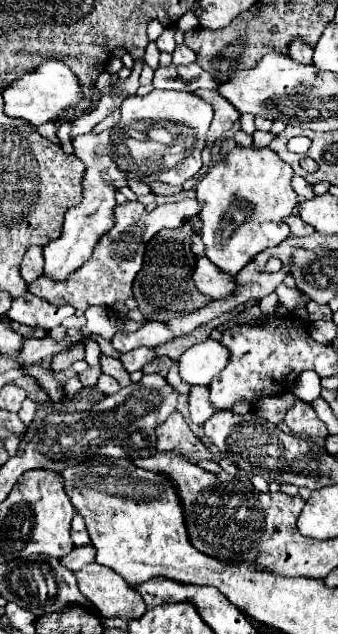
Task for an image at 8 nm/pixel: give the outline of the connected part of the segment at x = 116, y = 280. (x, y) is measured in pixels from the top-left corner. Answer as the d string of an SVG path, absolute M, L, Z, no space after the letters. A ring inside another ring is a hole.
M184 197L178 203L160 205L152 213L148 213L142 203L128 201L124 205L116 205L116 227L112 227L98 239L90 259L82 267L72 271L66 281L52 283L52 291L60 293L62 301L66 305L72 305L74 309L88 309L92 305L110 307L114 301L126 301L128 297L132 297L132 281L142 267L146 243L158 231L166 227L180 227L186 219L198 215L198 207L200 203L196 197Z

